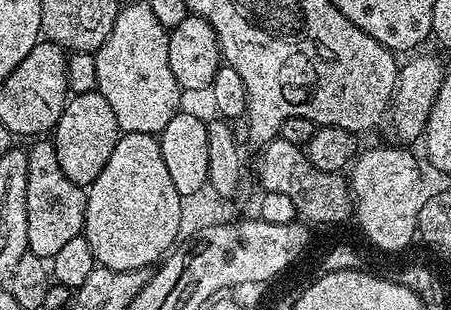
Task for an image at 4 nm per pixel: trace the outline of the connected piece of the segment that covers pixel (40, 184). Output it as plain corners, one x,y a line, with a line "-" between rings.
38,138
34,143
37,144
28,148
25,193
28,254
49,261
59,249
63,249
63,245
67,245
67,241
71,241
71,237
84,232
86,192
75,186
63,169
59,169
59,157
55,157
55,149
48,138

